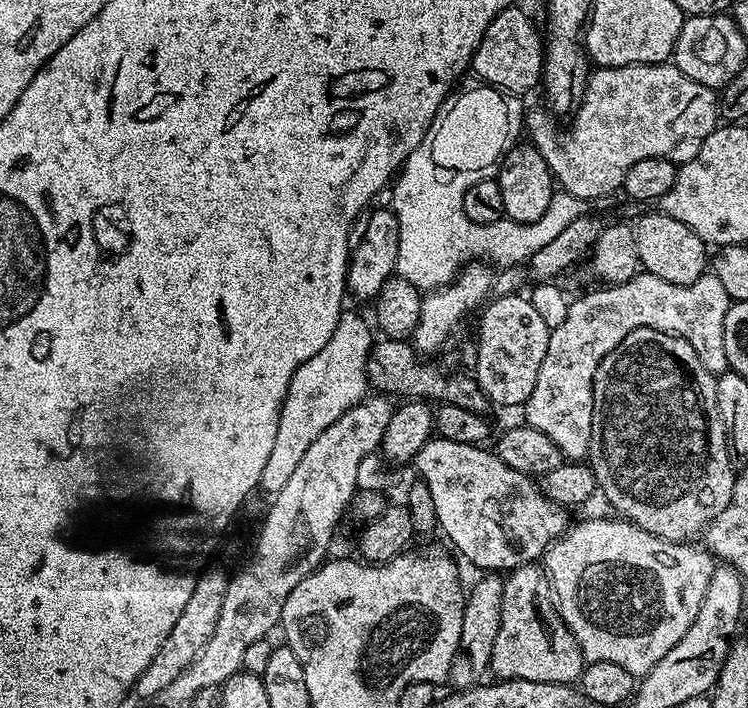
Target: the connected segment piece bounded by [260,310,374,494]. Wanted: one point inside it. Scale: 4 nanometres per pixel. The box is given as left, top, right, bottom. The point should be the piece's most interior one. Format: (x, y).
(325, 387)

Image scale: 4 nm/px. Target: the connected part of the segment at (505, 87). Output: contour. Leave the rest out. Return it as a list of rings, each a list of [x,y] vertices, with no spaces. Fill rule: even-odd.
[[[519,6],[504,8],[482,34],[476,53],[472,55],[471,71],[477,72],[485,85],[523,97],[532,87],[541,83],[544,75],[544,40],[542,32],[532,25],[532,20]]]

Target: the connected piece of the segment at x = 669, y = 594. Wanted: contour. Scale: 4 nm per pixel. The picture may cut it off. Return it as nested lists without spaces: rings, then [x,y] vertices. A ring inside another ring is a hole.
[[[623,518],[615,519],[584,520],[581,524],[573,523],[568,531],[560,539],[552,543],[551,548],[544,553],[542,567],[548,574],[549,582],[552,583],[552,594],[560,616],[564,619],[566,627],[574,634],[574,638],[580,643],[580,649],[585,661],[589,664],[594,662],[614,662],[616,665],[630,670],[632,676],[642,678],[655,664],[662,662],[662,658],[666,658],[666,654],[670,654],[670,650],[674,650],[678,638],[682,638],[682,634],[686,634],[686,630],[690,630],[694,618],[698,618],[698,610],[706,598],[706,588],[710,586],[714,560],[703,547],[700,547],[701,549],[692,548],[696,546],[688,542],[675,544],[673,540],[658,538],[654,534],[642,530],[637,524]]]

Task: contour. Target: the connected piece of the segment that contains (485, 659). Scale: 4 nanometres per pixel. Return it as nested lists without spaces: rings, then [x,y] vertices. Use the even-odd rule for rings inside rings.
[[[484,574],[480,581],[466,592],[464,602],[464,613],[462,614],[462,634],[460,635],[460,645],[454,656],[454,662],[450,668],[447,683],[453,689],[472,688],[475,684],[481,683],[485,679],[484,671],[489,671],[492,663],[492,651],[494,650],[494,638],[498,638],[498,626],[502,626],[502,596],[504,594],[505,577],[500,574]]]

